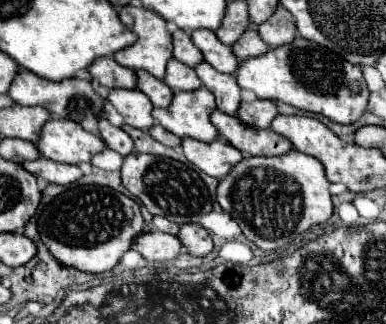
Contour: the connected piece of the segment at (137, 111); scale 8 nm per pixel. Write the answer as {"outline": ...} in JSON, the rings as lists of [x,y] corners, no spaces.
{"outline":[[[111,89],[107,101],[121,113],[125,125],[131,125],[131,127],[137,127],[137,129],[147,131],[147,129],[155,123],[155,119],[151,117],[153,105],[151,105],[151,101],[147,99],[147,95],[143,95],[139,89]]]}

